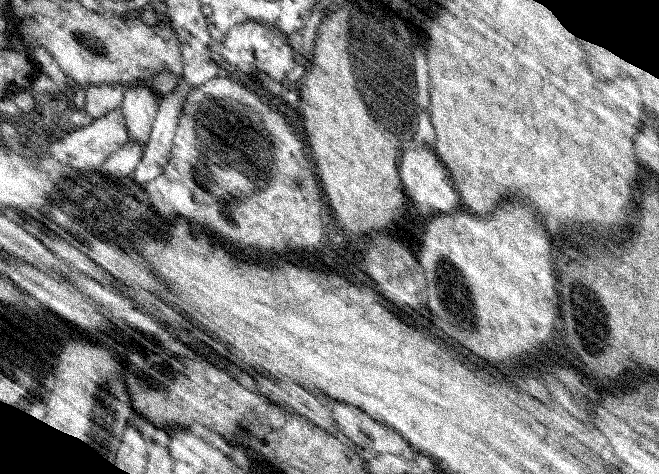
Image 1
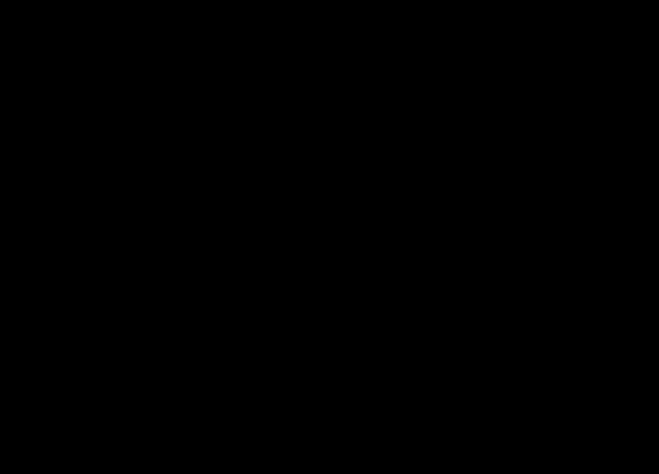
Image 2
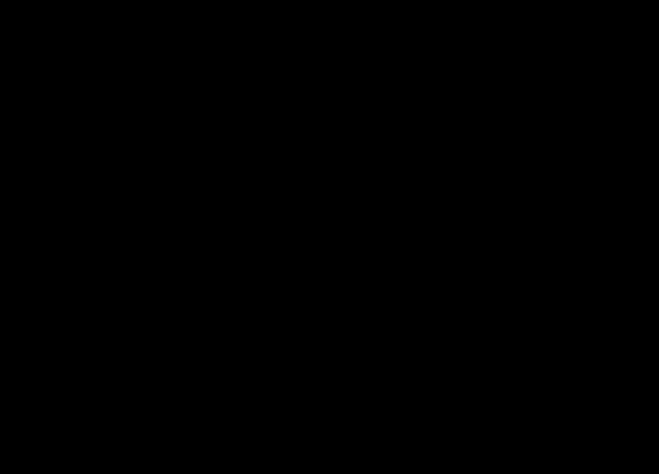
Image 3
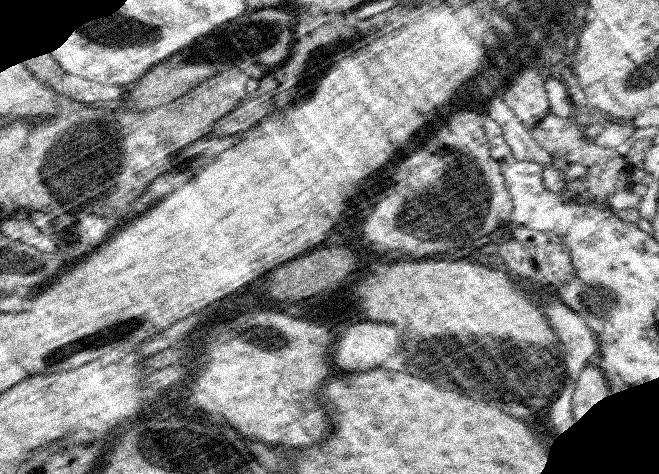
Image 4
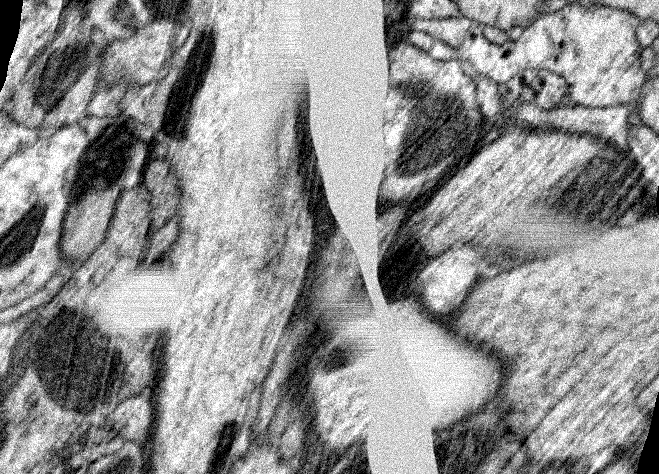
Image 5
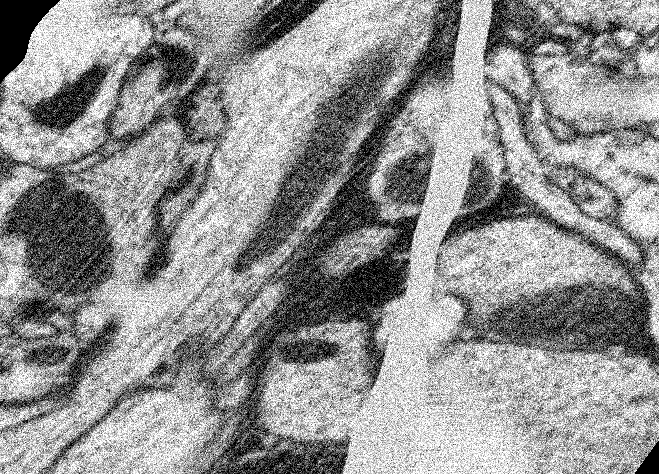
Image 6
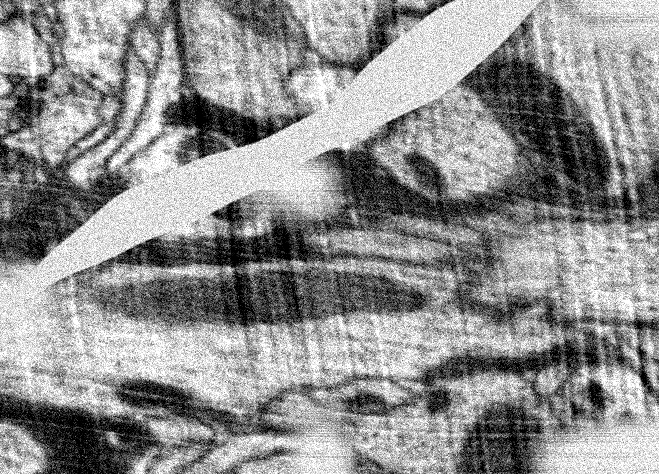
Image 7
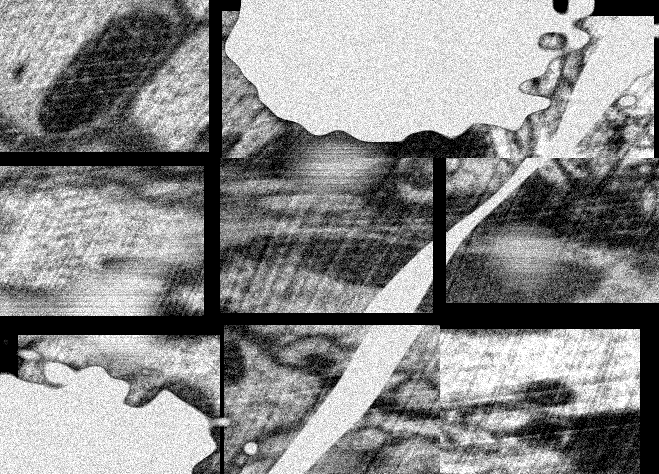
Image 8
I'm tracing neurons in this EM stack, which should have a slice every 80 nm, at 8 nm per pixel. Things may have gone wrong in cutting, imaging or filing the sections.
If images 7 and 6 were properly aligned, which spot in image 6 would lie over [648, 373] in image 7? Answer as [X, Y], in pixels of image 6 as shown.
[29, 412]

